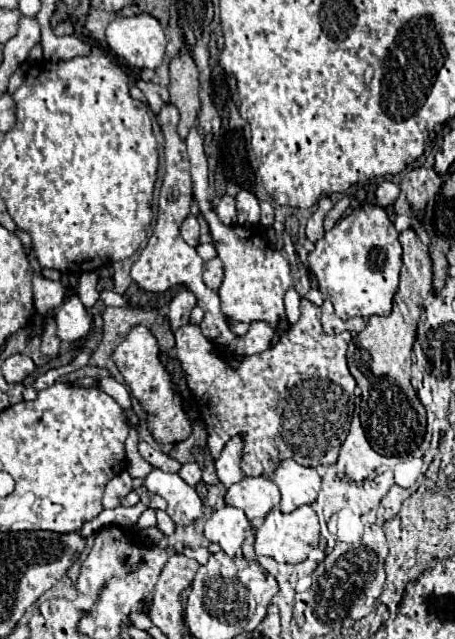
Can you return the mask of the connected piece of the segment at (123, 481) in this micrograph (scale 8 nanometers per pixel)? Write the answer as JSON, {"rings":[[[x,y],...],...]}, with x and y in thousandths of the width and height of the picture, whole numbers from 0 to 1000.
{"rings":[[[266,739],[262,745],[253,745],[253,748],[231,761],[226,795],[257,795],[288,767],[292,767],[292,761],[288,761],[288,745],[284,745],[279,739]]]}

